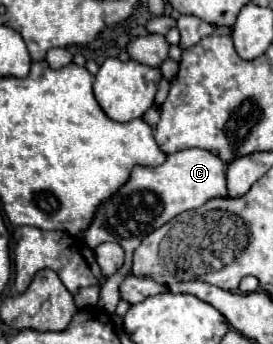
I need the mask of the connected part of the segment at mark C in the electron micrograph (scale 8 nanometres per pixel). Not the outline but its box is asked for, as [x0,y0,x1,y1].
[83,149,227,271]

